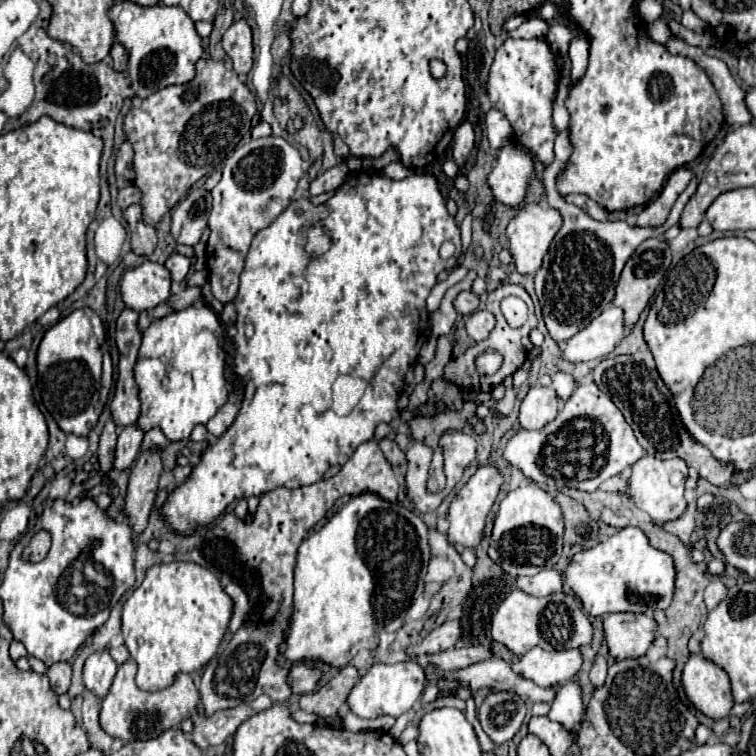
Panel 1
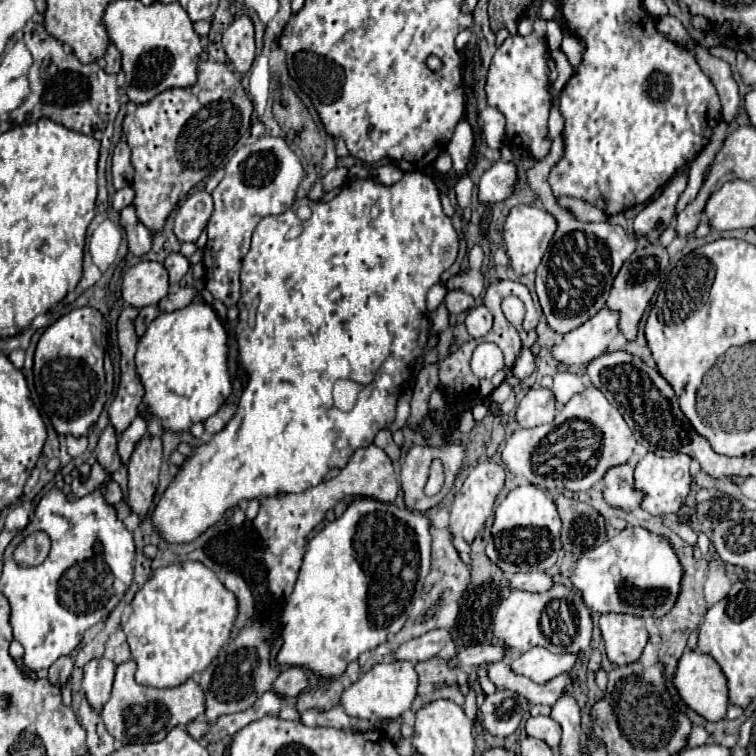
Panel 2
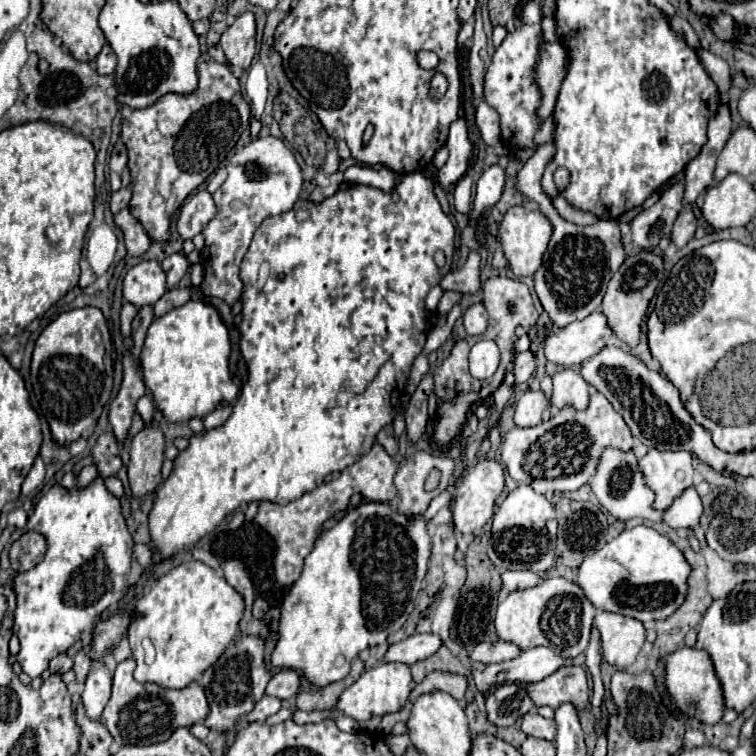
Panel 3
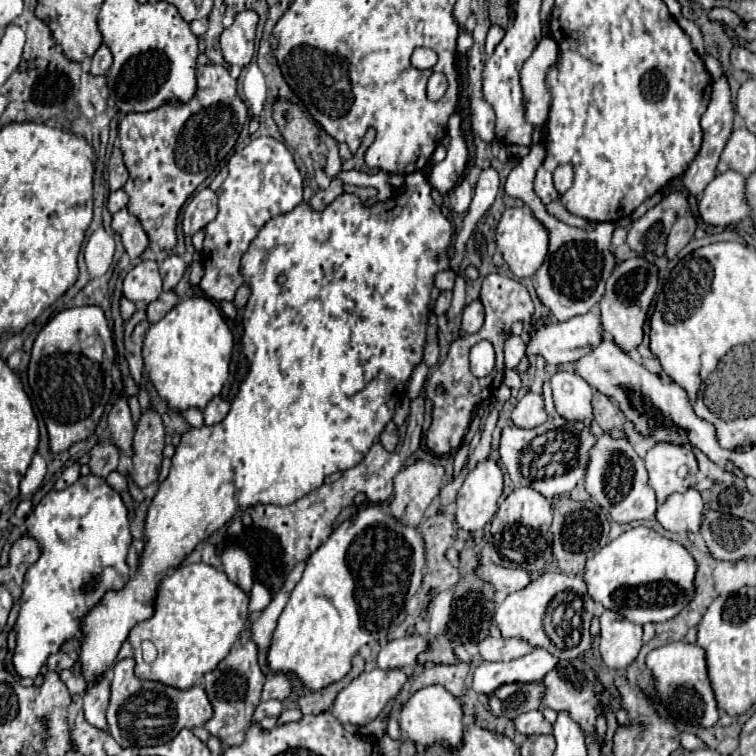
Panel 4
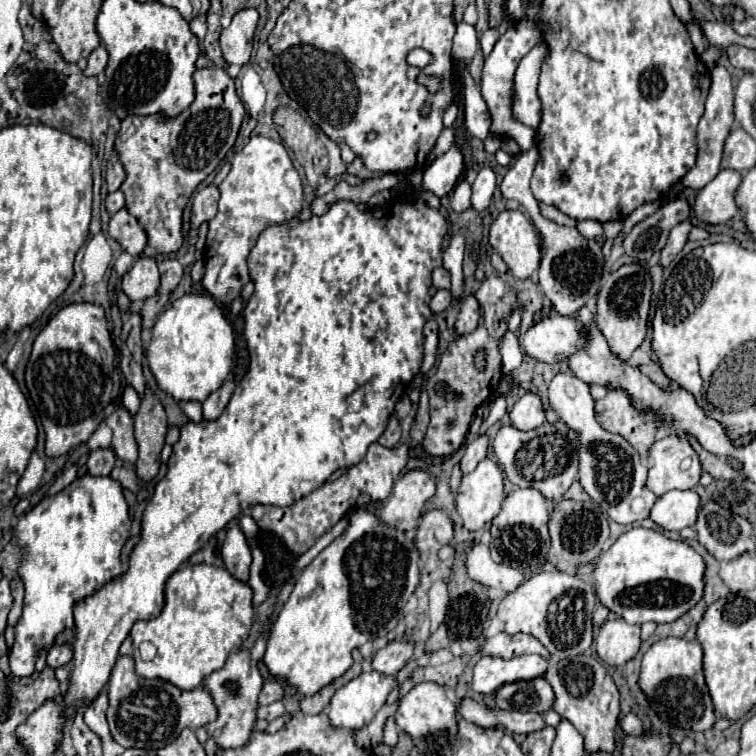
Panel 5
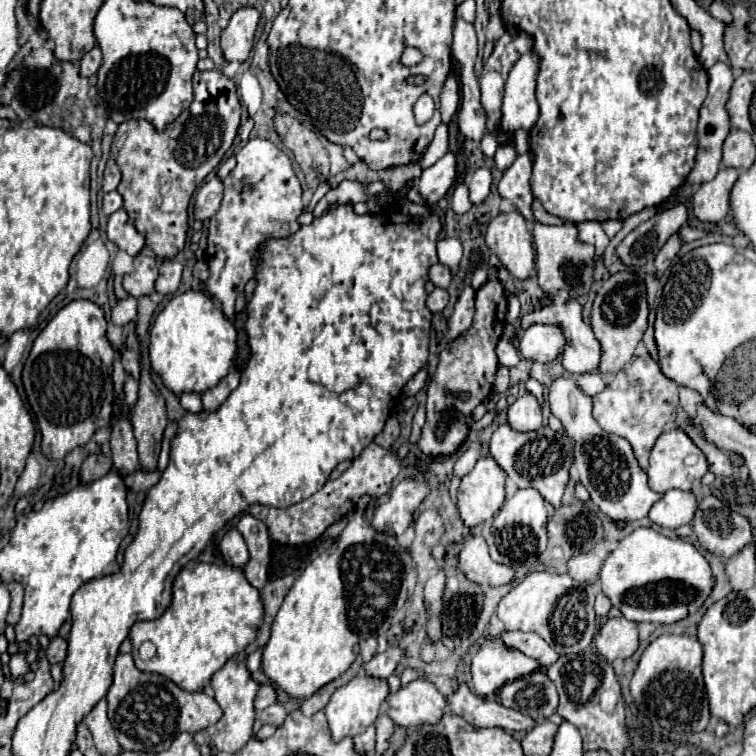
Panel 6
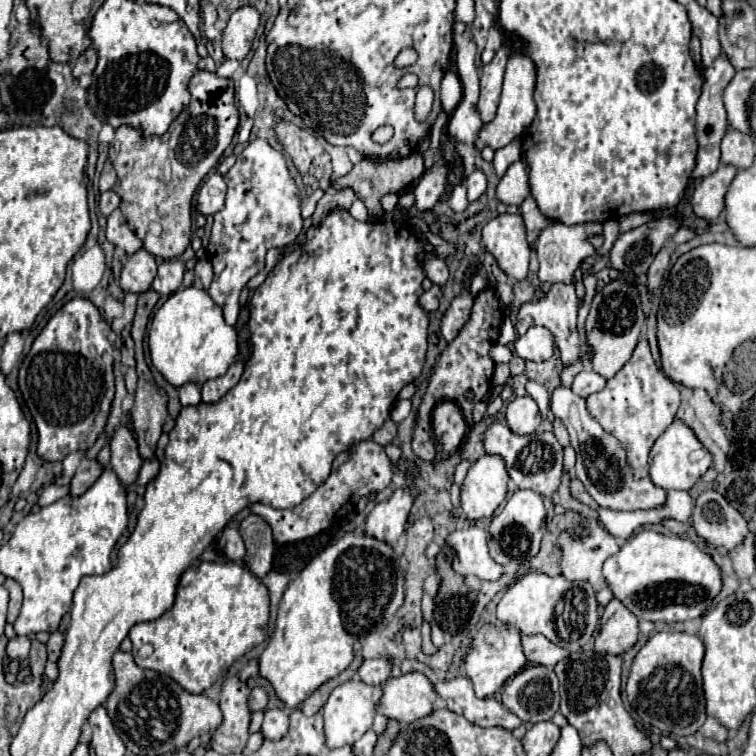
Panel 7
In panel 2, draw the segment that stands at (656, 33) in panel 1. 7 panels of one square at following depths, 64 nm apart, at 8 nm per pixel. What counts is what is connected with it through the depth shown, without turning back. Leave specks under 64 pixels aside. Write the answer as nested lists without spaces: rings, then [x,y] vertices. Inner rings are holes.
[[[662,16],[660,22],[658,22],[658,30],[664,32],[670,40],[674,40],[674,42],[678,42],[678,44],[686,44],[686,46],[690,46],[690,48],[696,46],[696,42],[692,40],[692,36],[690,36],[688,30],[684,28],[684,24],[682,24],[678,18],[674,18],[674,16]]]

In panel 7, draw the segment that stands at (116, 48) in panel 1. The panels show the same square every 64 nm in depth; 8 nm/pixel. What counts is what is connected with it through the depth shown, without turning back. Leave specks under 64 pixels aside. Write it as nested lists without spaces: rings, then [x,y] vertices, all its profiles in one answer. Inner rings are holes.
[[[88,48],[84,50],[78,60],[72,64],[72,74],[78,78],[82,74],[92,74],[92,70],[96,68],[96,50]]]

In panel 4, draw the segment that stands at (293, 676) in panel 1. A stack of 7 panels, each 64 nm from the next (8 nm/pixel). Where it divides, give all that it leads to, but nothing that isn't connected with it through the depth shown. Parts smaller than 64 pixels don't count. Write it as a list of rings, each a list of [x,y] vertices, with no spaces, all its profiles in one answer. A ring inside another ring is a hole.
[[[274,674],[266,680],[264,690],[262,690],[262,700],[284,700],[288,694],[292,692],[292,684],[288,680],[288,676],[284,674]]]

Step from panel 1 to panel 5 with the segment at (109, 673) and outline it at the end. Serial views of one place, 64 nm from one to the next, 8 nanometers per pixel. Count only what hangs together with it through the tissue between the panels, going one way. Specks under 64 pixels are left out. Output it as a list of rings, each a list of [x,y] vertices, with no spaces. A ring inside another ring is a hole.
[[[102,692],[96,700],[92,700],[84,710],[84,722],[92,732],[98,734],[98,738],[104,742],[110,738],[110,728],[106,722],[106,710],[108,710],[108,694]]]

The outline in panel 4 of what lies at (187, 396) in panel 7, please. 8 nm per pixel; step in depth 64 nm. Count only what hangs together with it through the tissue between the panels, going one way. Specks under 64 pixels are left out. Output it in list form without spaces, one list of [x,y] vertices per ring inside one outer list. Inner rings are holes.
[[[188,408],[188,410],[184,410],[184,418],[186,418],[188,424],[194,426],[194,428],[204,426],[204,420],[202,420],[202,412],[200,412],[200,408]]]

